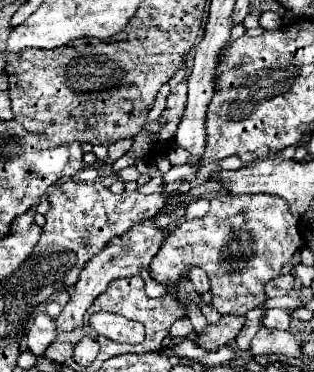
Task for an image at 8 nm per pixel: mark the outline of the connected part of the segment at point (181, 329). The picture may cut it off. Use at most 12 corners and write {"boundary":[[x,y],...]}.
{"boundary":[[178,319],[172,325],[170,335],[182,337],[192,331],[188,319]]}

